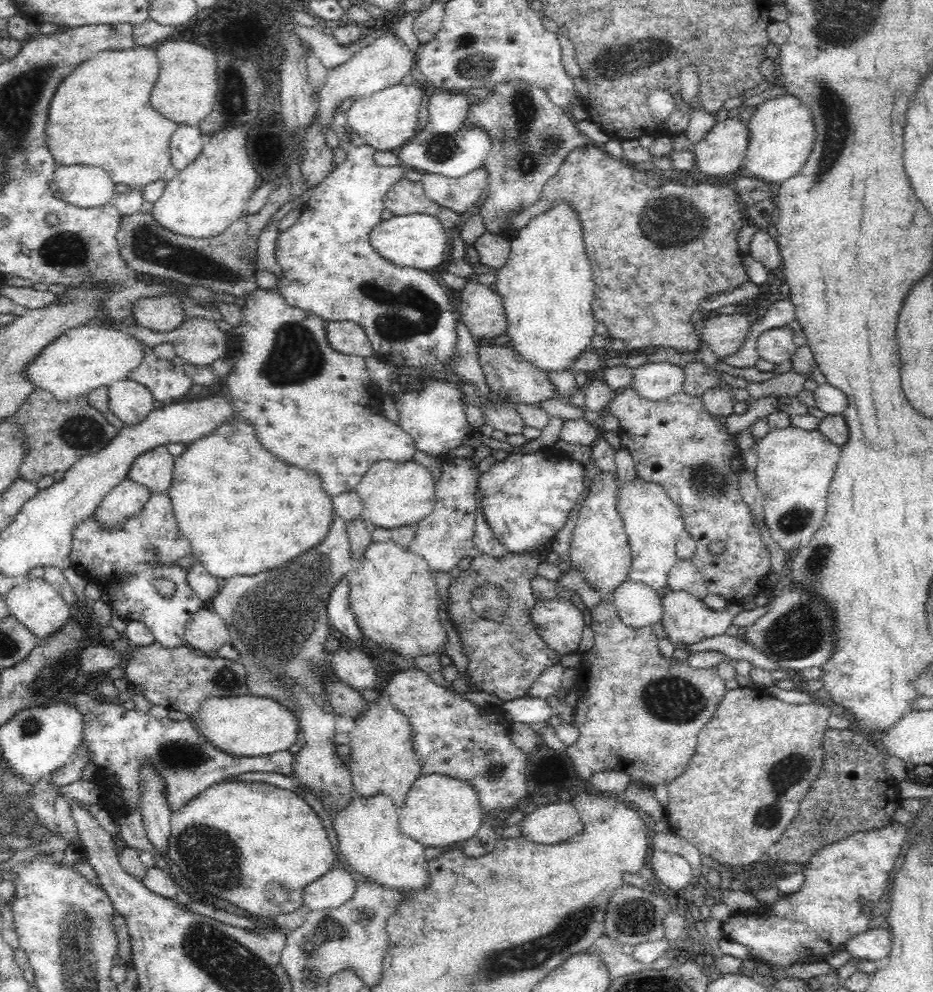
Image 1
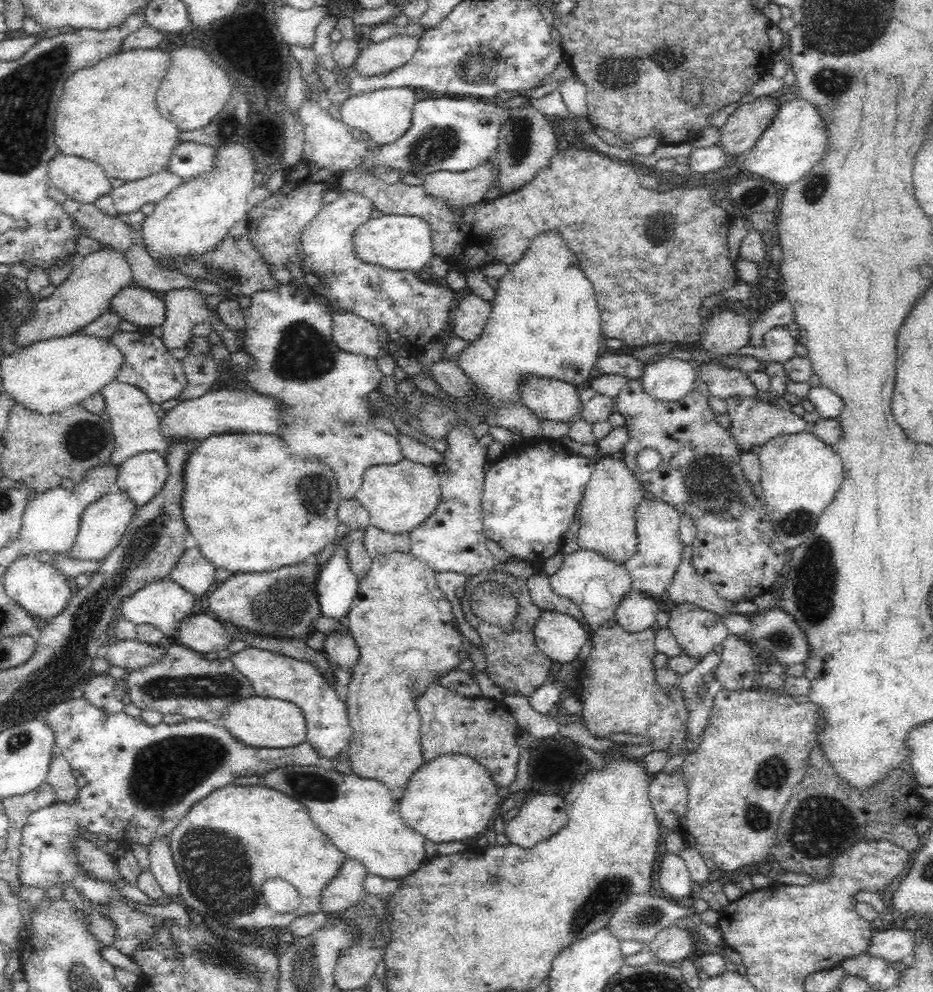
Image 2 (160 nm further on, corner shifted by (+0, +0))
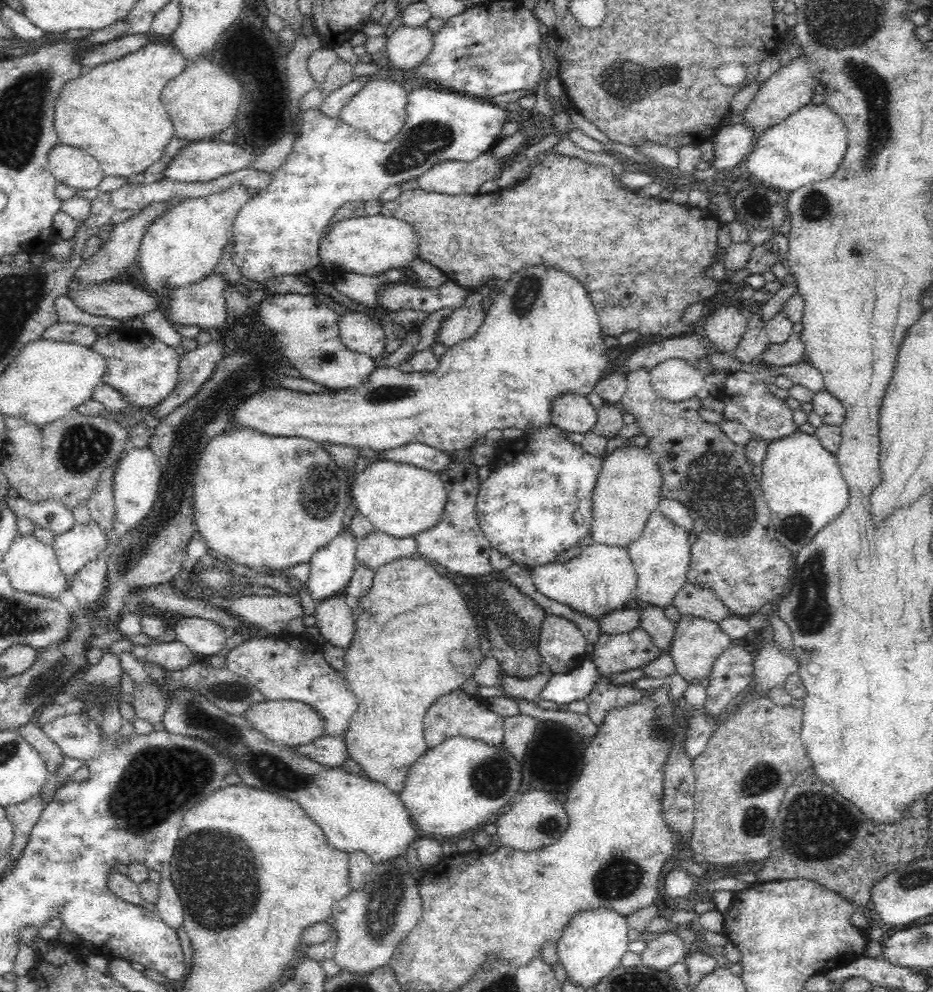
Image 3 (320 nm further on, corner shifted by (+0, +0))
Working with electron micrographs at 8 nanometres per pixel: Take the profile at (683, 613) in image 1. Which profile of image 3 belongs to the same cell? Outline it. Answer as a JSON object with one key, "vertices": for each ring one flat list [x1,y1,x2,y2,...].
{"vertices":[[683,616,675,626,675,636,667,652,674,662,675,673,688,684,694,681,706,684,716,660,731,647,731,639,720,629,718,623,702,617]]}

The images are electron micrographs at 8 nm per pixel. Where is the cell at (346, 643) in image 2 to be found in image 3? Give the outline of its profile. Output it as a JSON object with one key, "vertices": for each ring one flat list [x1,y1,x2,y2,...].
{"vertices":[[346,592,330,596,329,599,316,603,313,616,316,627,328,643,340,648,349,648,355,636,353,608,346,602]]}

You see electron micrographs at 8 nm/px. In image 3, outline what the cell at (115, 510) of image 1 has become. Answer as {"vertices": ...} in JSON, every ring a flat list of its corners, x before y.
{"vertices":[[91,520,88,525,74,522,68,532,55,535,53,549,68,582,86,563,96,560,107,543,108,537,104,529,98,527,97,521,94,520]]}

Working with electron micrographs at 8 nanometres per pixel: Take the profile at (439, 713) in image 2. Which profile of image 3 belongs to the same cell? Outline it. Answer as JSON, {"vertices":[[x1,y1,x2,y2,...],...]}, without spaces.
{"vertices":[[463,691,448,693,439,697,431,705,424,717,425,742,427,745,437,747,438,744,452,738,452,736,466,736,482,743,501,746,504,734,504,717,489,710,488,700,483,698,470,698]]}

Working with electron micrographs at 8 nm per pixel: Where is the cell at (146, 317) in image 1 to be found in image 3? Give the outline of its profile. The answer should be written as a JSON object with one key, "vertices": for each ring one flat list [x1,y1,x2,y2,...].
{"vertices":[[74,278,67,285,64,297,88,314,107,316,118,321,134,316,143,317,157,306,156,300,147,291,130,284,79,283]]}

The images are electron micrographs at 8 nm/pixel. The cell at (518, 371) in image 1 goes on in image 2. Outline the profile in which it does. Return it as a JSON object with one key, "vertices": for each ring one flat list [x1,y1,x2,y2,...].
{"vertices":[[522,377,519,392,523,404,543,420,573,423,581,418,579,388,556,379]]}

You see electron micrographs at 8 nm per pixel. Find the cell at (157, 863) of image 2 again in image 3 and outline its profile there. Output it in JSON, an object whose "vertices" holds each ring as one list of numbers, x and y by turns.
{"vertices":[[169,872,162,874,162,877,163,880,159,883,159,897,155,904,158,908,157,914,162,924,170,927,172,931,177,931,183,926,184,906,178,897,176,887,172,884]]}

